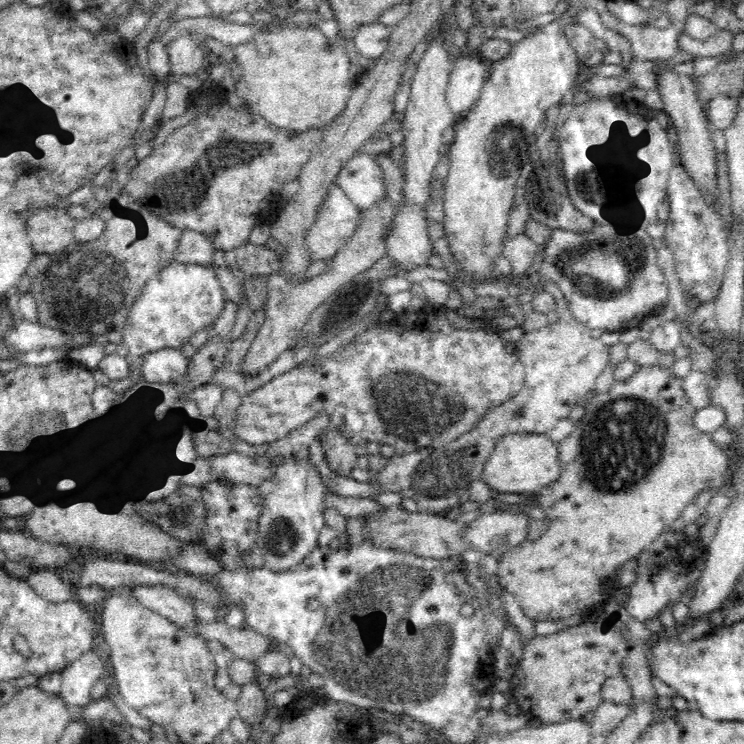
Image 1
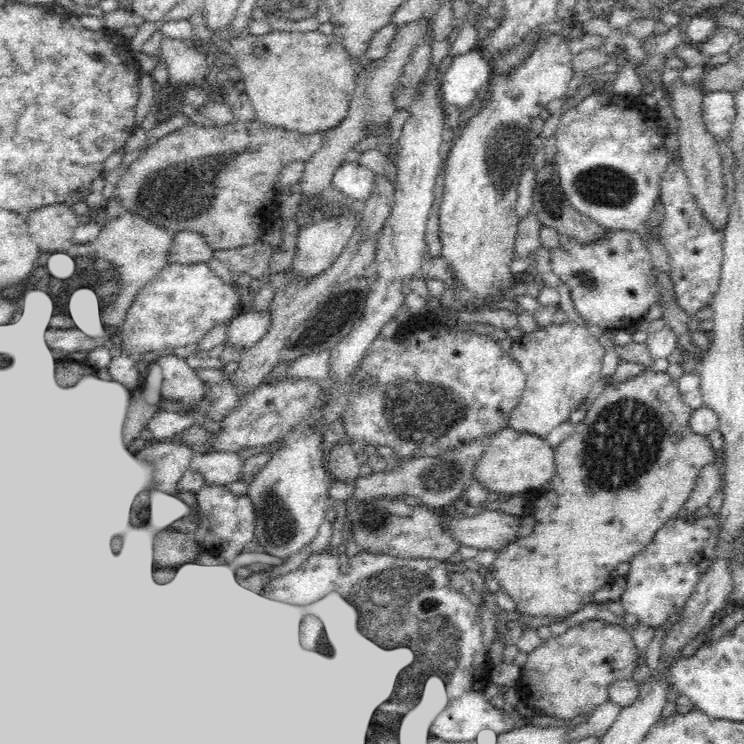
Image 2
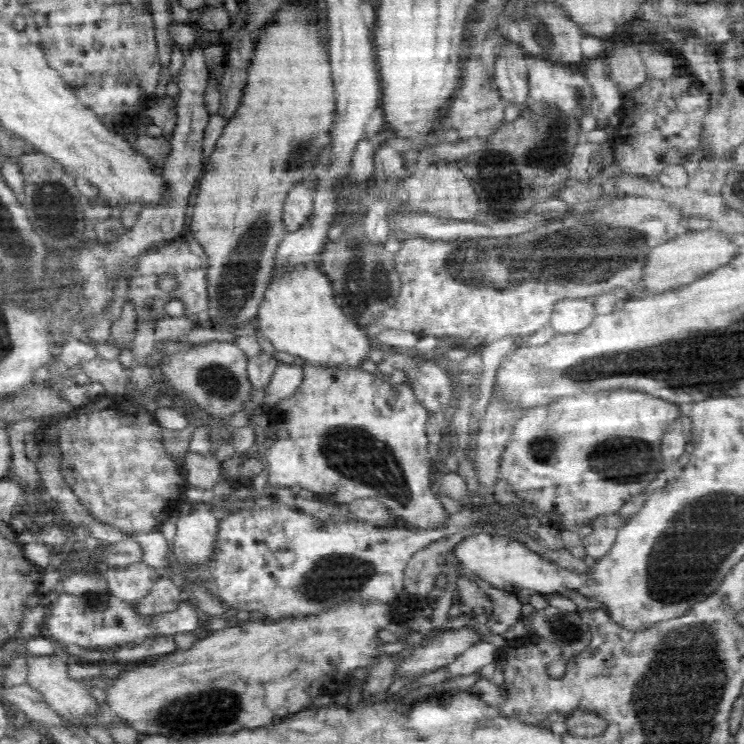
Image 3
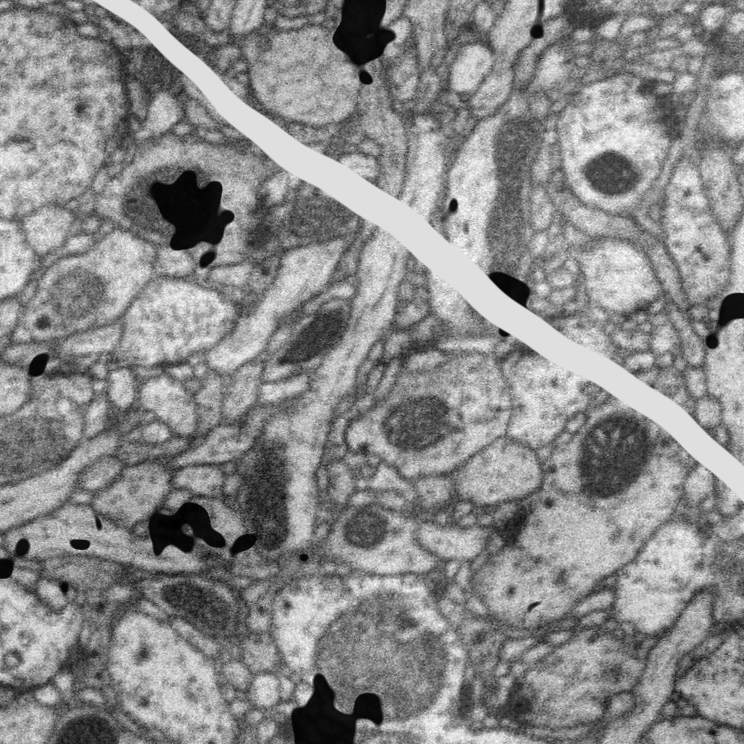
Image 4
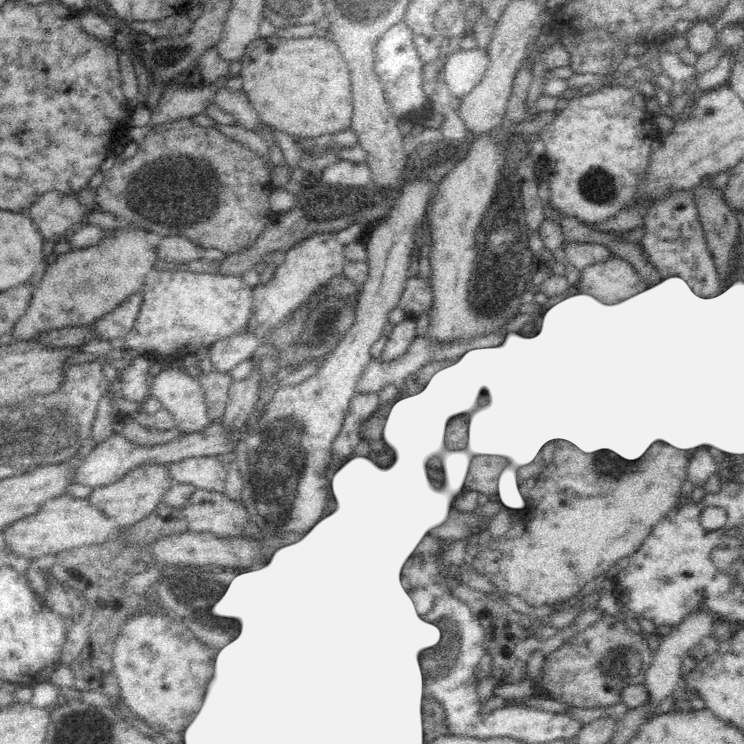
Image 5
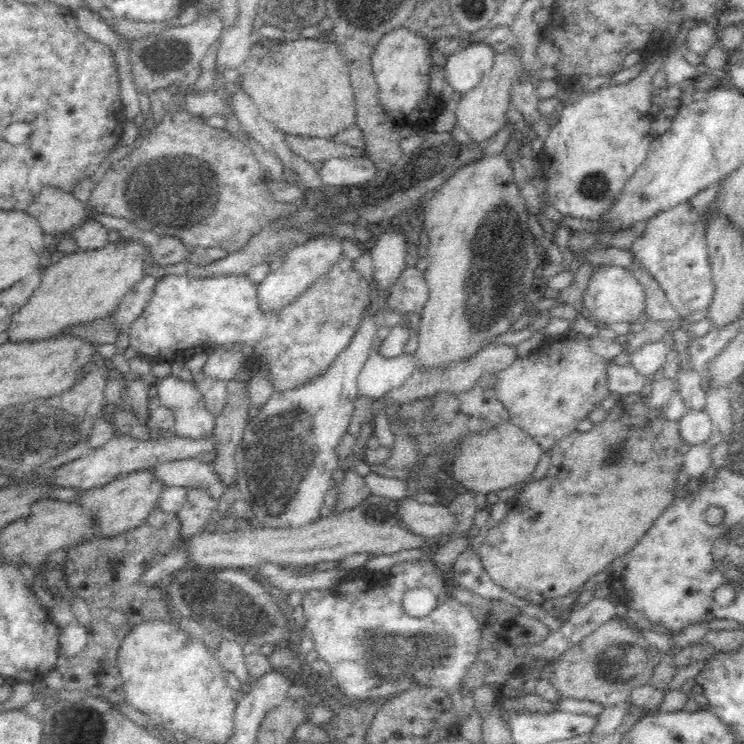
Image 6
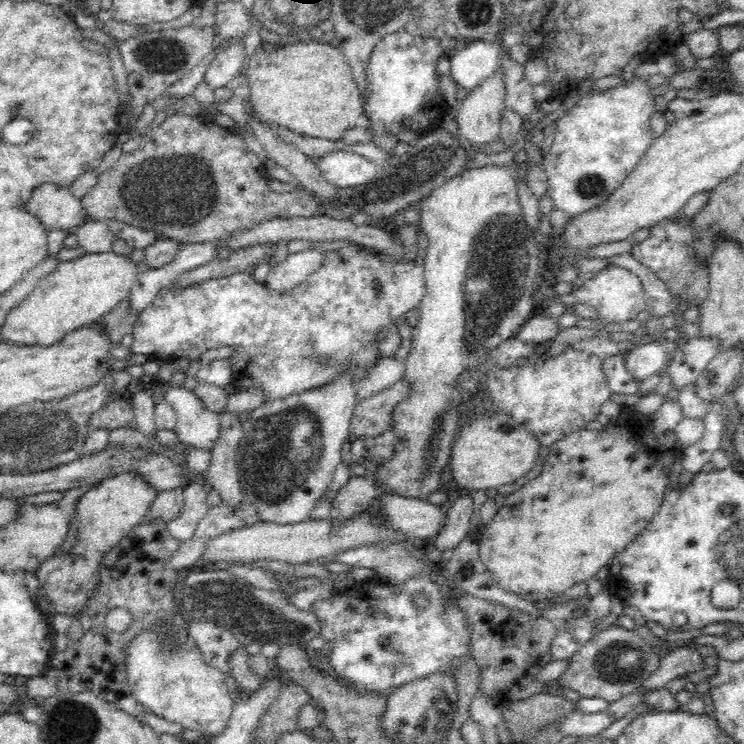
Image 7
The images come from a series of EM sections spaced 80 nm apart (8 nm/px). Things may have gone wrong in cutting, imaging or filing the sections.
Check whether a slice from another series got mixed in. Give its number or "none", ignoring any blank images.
3

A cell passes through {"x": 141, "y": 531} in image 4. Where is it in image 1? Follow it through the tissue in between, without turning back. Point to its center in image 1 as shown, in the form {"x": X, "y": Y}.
{"x": 183, "y": 515}

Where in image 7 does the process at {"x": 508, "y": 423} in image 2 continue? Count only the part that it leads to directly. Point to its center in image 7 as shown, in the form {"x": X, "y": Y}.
{"x": 558, "y": 395}

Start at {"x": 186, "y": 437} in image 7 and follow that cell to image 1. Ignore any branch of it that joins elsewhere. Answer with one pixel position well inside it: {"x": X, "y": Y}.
{"x": 163, "y": 366}

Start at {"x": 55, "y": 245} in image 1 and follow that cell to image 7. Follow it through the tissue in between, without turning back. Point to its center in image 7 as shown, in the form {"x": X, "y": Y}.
{"x": 58, "y": 208}

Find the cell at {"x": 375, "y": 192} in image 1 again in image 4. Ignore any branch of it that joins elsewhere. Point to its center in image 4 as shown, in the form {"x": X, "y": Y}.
{"x": 357, "y": 165}

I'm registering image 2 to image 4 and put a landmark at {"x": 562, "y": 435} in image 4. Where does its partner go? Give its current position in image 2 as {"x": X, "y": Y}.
{"x": 570, "y": 425}

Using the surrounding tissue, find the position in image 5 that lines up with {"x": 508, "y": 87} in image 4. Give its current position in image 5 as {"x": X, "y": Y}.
{"x": 501, "y": 96}

